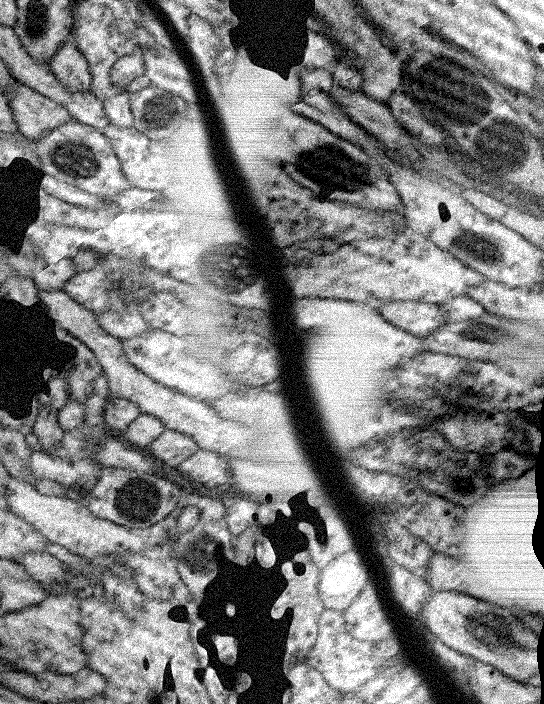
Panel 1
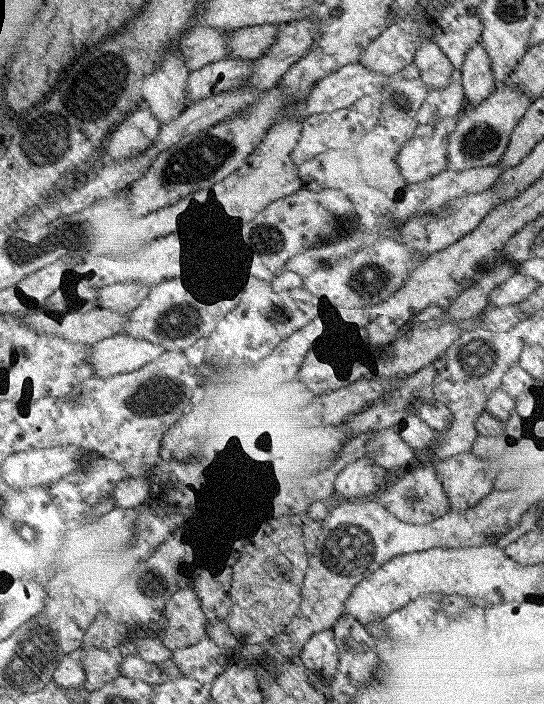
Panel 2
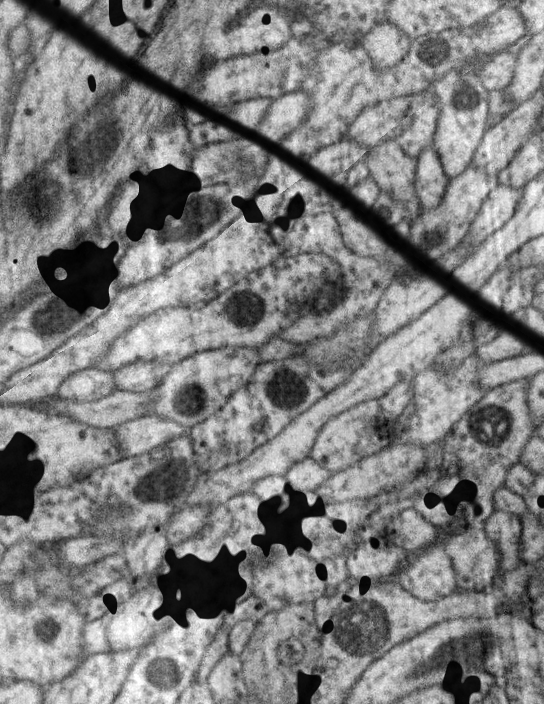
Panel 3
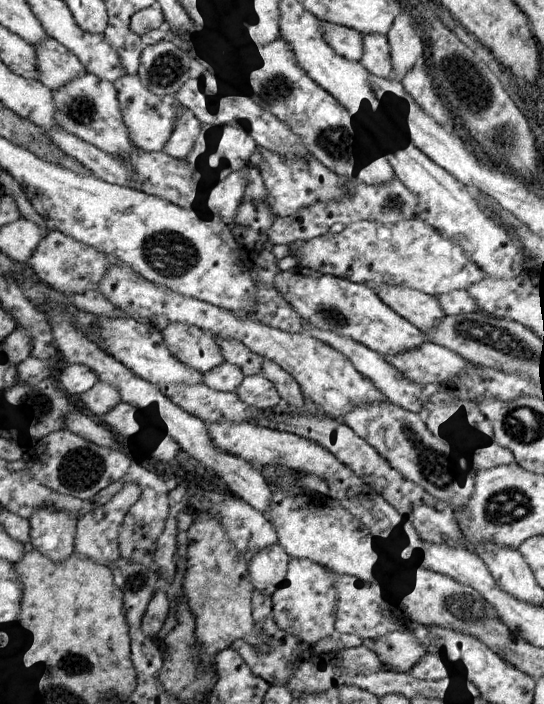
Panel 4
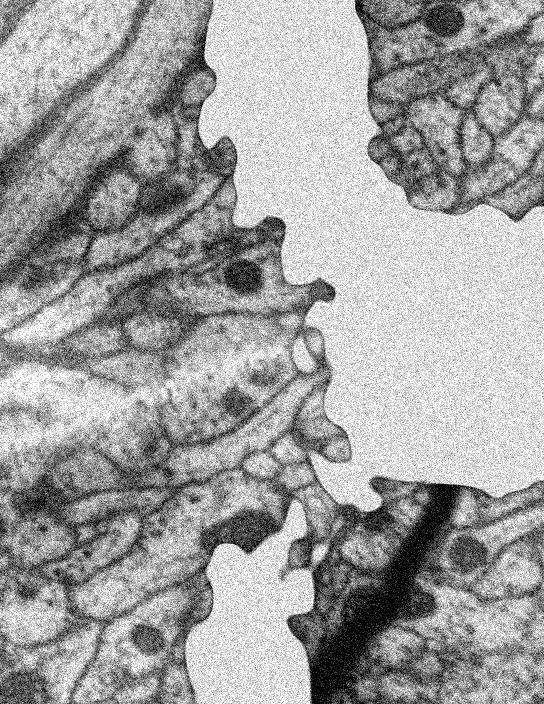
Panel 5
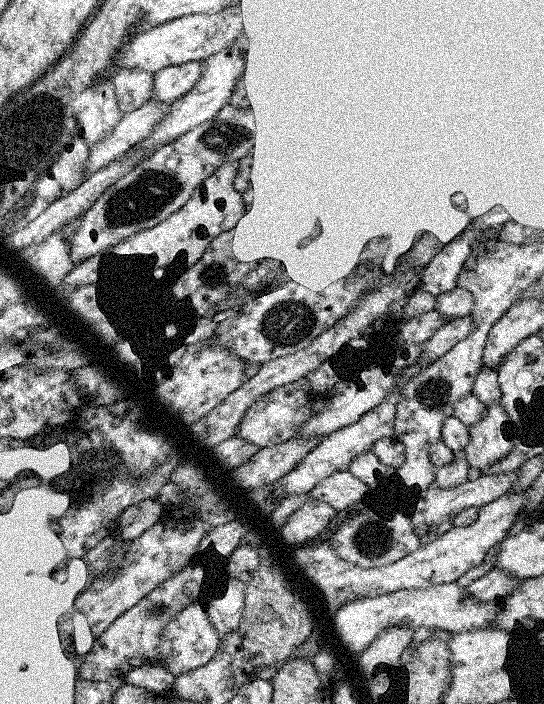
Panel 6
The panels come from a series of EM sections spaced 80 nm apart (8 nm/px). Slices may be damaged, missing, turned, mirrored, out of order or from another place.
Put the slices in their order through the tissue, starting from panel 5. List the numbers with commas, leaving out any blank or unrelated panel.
5, 3, 2, 6, 1, 4

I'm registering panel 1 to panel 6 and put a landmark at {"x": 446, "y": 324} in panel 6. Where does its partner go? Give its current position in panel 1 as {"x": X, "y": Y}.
{"x": 57, "y": 290}

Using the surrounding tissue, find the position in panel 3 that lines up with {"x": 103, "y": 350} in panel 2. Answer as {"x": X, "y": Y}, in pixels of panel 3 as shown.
{"x": 110, "y": 436}

